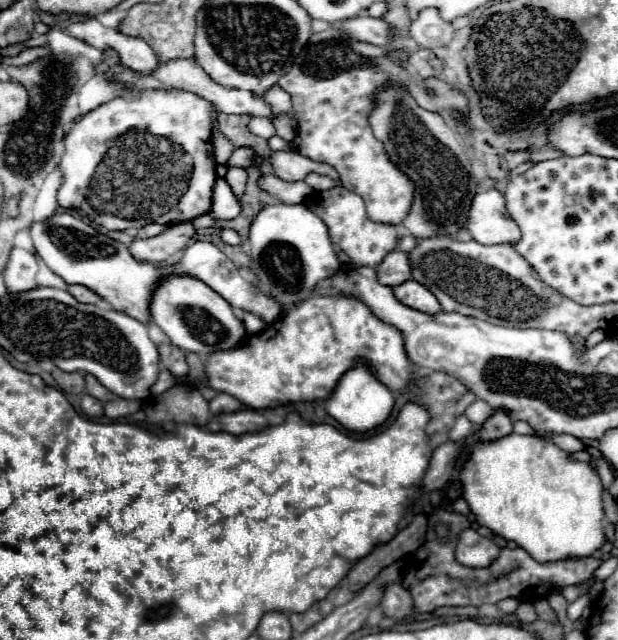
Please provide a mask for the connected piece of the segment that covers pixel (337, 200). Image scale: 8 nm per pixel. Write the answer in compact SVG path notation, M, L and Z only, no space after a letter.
M341 185L329 189L329 191L321 191L311 195L307 201L307 207L323 219L323 223L329 229L329 237L333 241L333 245L337 245L341 251L345 251L351 259L353 265L369 265L369 267L377 267L379 261L383 261L383 257L395 247L397 239L399 239L399 229L395 225L383 225L383 223L373 223L367 217L363 199L357 193L351 193L347 189L341 189Z

